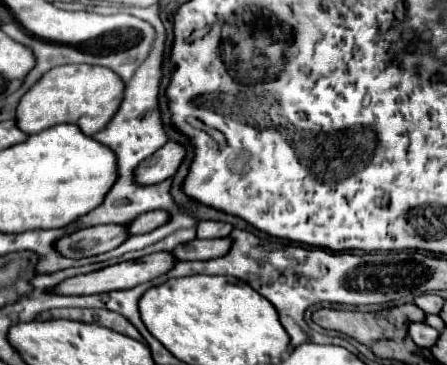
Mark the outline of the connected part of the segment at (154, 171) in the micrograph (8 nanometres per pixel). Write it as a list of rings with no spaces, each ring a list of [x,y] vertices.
[[[167,141],[157,153],[153,153],[149,159],[145,159],[137,171],[135,171],[135,179],[141,185],[153,185],[153,183],[161,183],[169,177],[173,177],[179,169],[179,165],[183,163],[187,155],[185,145],[181,145],[179,141]]]

